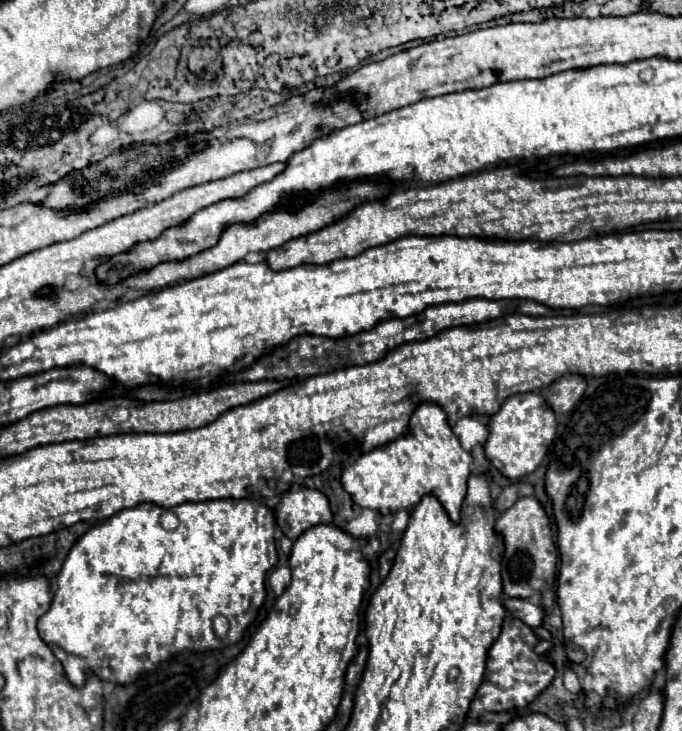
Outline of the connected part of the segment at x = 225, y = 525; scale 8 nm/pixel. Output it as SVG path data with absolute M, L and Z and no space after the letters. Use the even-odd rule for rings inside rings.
M250 497L238 499L238 501L236 499L218 499L218 501L202 501L202 503L182 503L176 507L176 515L178 515L180 525L174 531L162 529L162 525L160 525L162 513L164 513L164 509L154 505L154 503L142 503L138 507L124 509L124 511L112 515L110 519L94 525L70 549L70 553L68 553L68 557L66 557L66 561L58 573L54 601L52 601L48 613L40 617L38 631L40 631L40 637L46 645L60 649L64 653L58 657L58 661L62 663L64 673L72 685L82 687L86 681L86 671L94 671L104 681L134 683L142 673L156 669L160 663L168 661L172 655L176 655L180 651L210 651L210 649L222 649L222 647L236 643L242 637L242 633L246 631L246 627L256 619L256 613L258 613L258 609L266 597L266 589L264 589L266 575L278 561L276 543L274 543L274 527L276 527L274 511L270 507L266 507L262 501L250 499ZM218 613L230 621L230 629L224 637L218 637L212 629L212 619Z

